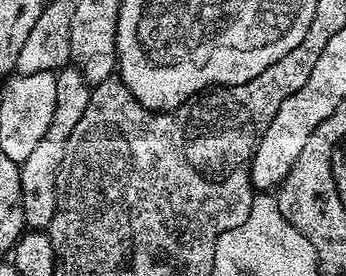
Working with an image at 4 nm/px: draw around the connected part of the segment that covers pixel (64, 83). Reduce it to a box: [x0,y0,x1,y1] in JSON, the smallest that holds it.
[20,66,91,231]

